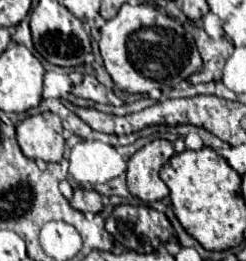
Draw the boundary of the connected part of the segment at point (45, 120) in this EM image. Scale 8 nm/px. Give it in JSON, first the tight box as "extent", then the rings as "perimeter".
{"extent":[17,113,65,161],"perimeter":[[[39,113],[27,117],[17,127],[17,141],[25,157],[43,161],[61,161],[65,151],[65,137],[61,119],[53,113]]]}

